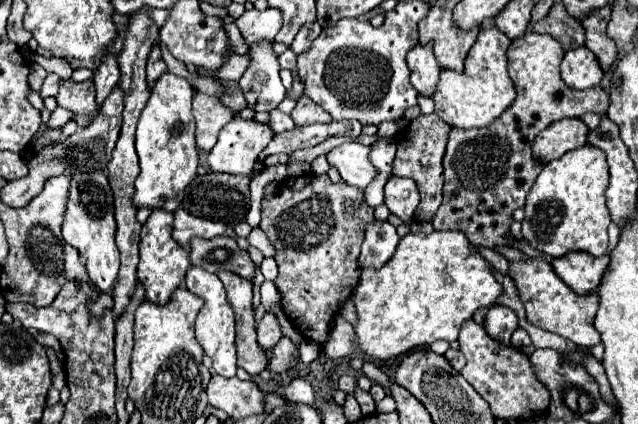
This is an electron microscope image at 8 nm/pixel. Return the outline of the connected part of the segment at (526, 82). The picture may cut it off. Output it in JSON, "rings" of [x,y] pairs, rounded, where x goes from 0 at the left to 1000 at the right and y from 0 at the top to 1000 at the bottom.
{"rings":[[[824,75],[818,90],[803,94],[796,113],[796,179],[809,208],[809,236],[774,292],[765,292],[762,302],[705,302],[699,368],[696,368],[696,472],[687,491],[683,509],[677,514],[680,542],[724,542],[730,547],[734,566],[746,580],[774,585],[777,575],[796,575],[790,552],[799,542],[803,528],[803,500],[809,491],[821,491],[824,458],[831,453],[831,439],[843,420],[850,387],[834,373],[834,335],[846,307],[862,297],[871,283],[881,278],[906,278],[918,264],[950,269],[953,255],[953,222],[940,208],[922,208],[922,212],[900,212],[881,198],[878,184],[878,146],[881,146],[884,118],[865,85],[846,85],[837,75]]]}

